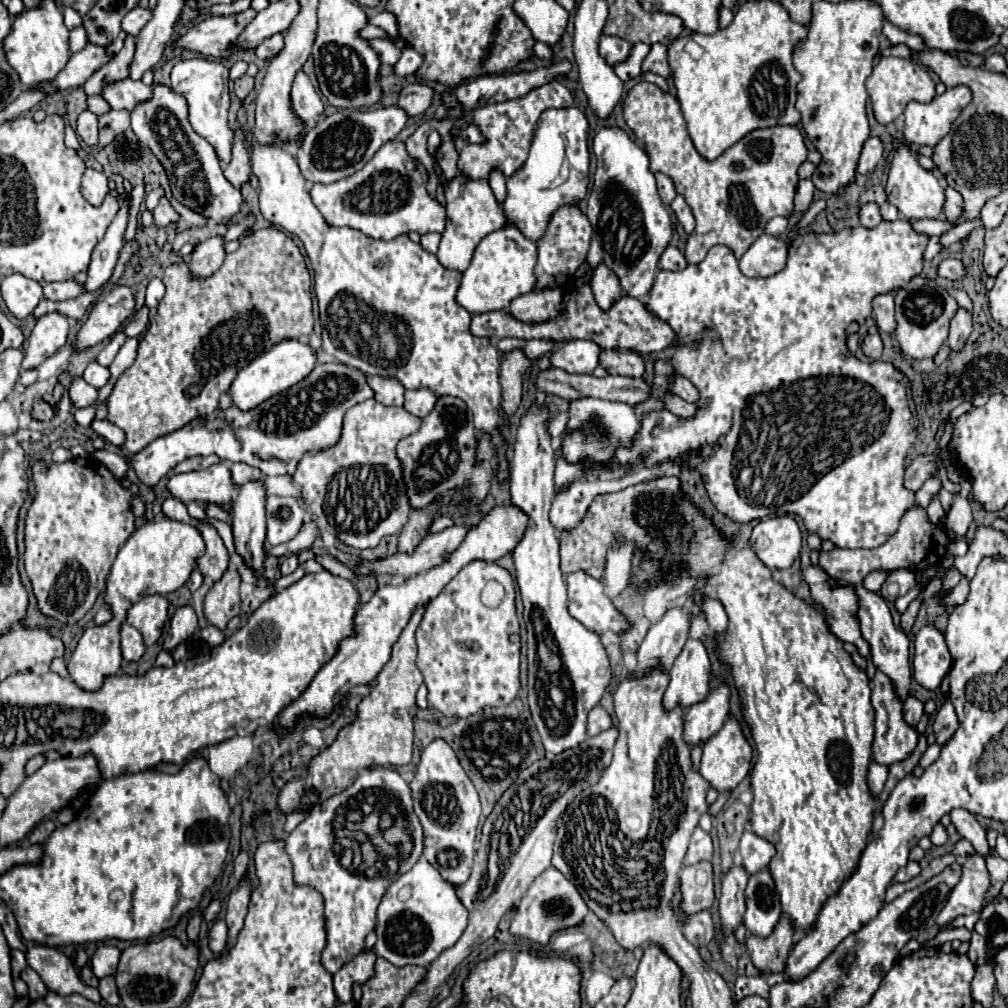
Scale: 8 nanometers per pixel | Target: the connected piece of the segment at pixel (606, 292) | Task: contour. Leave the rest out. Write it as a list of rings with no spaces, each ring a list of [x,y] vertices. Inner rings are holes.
[[[600,265],[594,269],[592,273],[592,291],[594,291],[594,297],[596,297],[596,303],[600,309],[608,309],[616,299],[622,297],[622,287],[620,287],[620,281],[616,279],[616,273],[612,269],[608,269],[606,265]]]

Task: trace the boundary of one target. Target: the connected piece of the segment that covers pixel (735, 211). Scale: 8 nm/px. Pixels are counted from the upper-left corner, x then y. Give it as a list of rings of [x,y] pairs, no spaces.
[[[638,81],[626,91],[622,109],[626,125],[648,151],[650,171],[666,173],[696,217],[696,229],[688,237],[684,251],[688,263],[700,263],[714,245],[732,247],[734,255],[740,259],[764,233],[764,227],[772,217],[792,215],[798,167],[808,157],[808,149],[798,127],[776,125],[750,131],[740,139],[740,143],[728,147],[724,155],[708,161],[696,151],[686,131],[680,103],[672,93],[662,91],[654,83]]]

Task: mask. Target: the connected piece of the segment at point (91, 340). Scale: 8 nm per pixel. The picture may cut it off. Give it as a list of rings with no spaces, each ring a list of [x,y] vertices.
[[[114,287],[106,293],[88,313],[88,319],[82,323],[76,333],[74,349],[82,353],[88,347],[98,345],[118,331],[122,321],[126,321],[134,313],[134,293],[130,287]]]

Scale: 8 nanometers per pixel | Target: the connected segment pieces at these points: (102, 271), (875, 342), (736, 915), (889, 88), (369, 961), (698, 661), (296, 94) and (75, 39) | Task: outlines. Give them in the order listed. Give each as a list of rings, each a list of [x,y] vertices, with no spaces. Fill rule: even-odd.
[[[130,193],[122,199],[120,211],[116,213],[116,219],[110,223],[104,239],[100,239],[100,243],[92,251],[92,261],[88,265],[88,279],[86,279],[88,291],[98,291],[114,273],[116,261],[124,247],[124,231],[126,231],[128,215],[130,215],[128,199],[130,199]]]
[[[878,333],[876,335],[866,335],[864,341],[862,341],[862,351],[870,359],[880,359],[880,355],[882,355],[882,339],[880,339],[880,335]]]
[[[732,867],[722,881],[722,893],[718,899],[722,935],[734,933],[742,925],[742,917],[746,911],[746,903],[744,903],[746,881],[748,881],[748,875],[744,867]]]
[[[884,57],[880,59],[880,63],[872,69],[870,77],[866,79],[866,89],[870,93],[872,99],[872,111],[878,123],[888,125],[892,123],[898,115],[904,113],[904,107],[910,101],[922,101],[928,103],[934,99],[936,91],[934,91],[934,81],[932,77],[926,73],[926,69],[912,61],[912,59],[902,59],[902,57]]]
[[[362,951],[346,963],[338,973],[334,973],[334,993],[340,1003],[352,1001],[352,985],[354,983],[364,983],[374,975],[374,961],[376,955],[372,951]]]
[[[688,639],[668,671],[670,683],[662,699],[664,711],[672,711],[678,705],[688,709],[692,703],[704,701],[708,695],[708,671],[710,659],[706,647],[696,639]]]
[[[298,71],[292,85],[292,107],[300,119],[306,121],[304,133],[314,127],[314,119],[322,113],[324,105],[304,71]]]
[[[76,27],[76,29],[72,29],[72,51],[80,51],[80,49],[84,49],[86,43],[88,43],[88,39],[86,39],[86,31],[84,31],[84,27]]]

